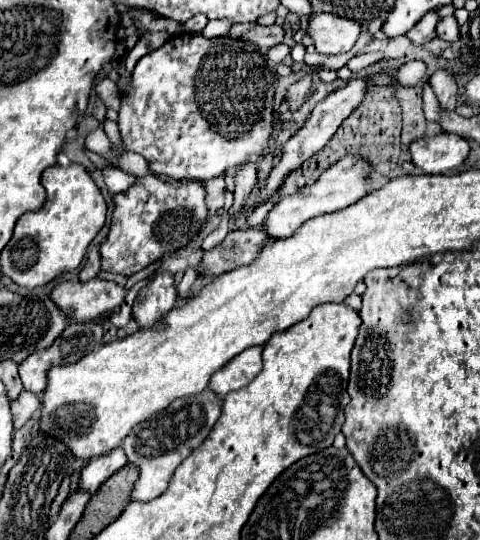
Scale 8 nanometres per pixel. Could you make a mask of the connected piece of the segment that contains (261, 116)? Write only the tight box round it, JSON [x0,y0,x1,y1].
[117,33,277,181]

